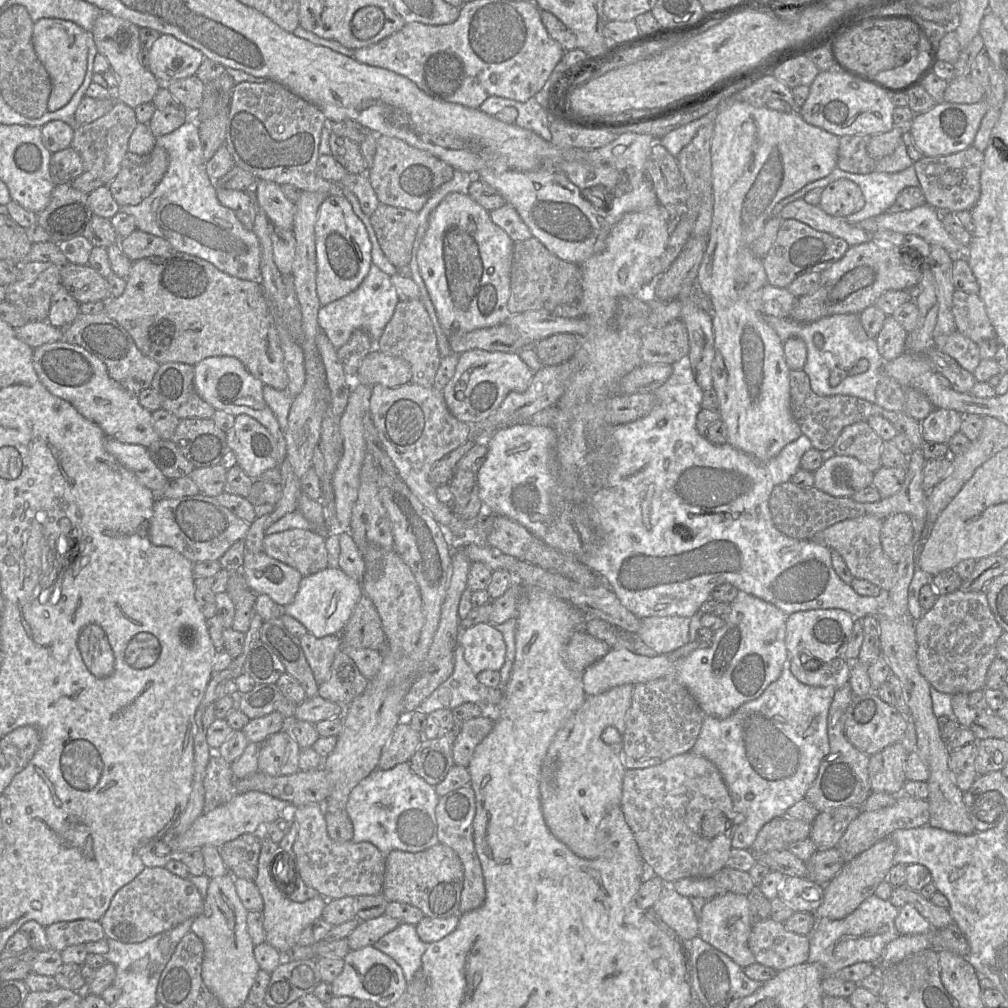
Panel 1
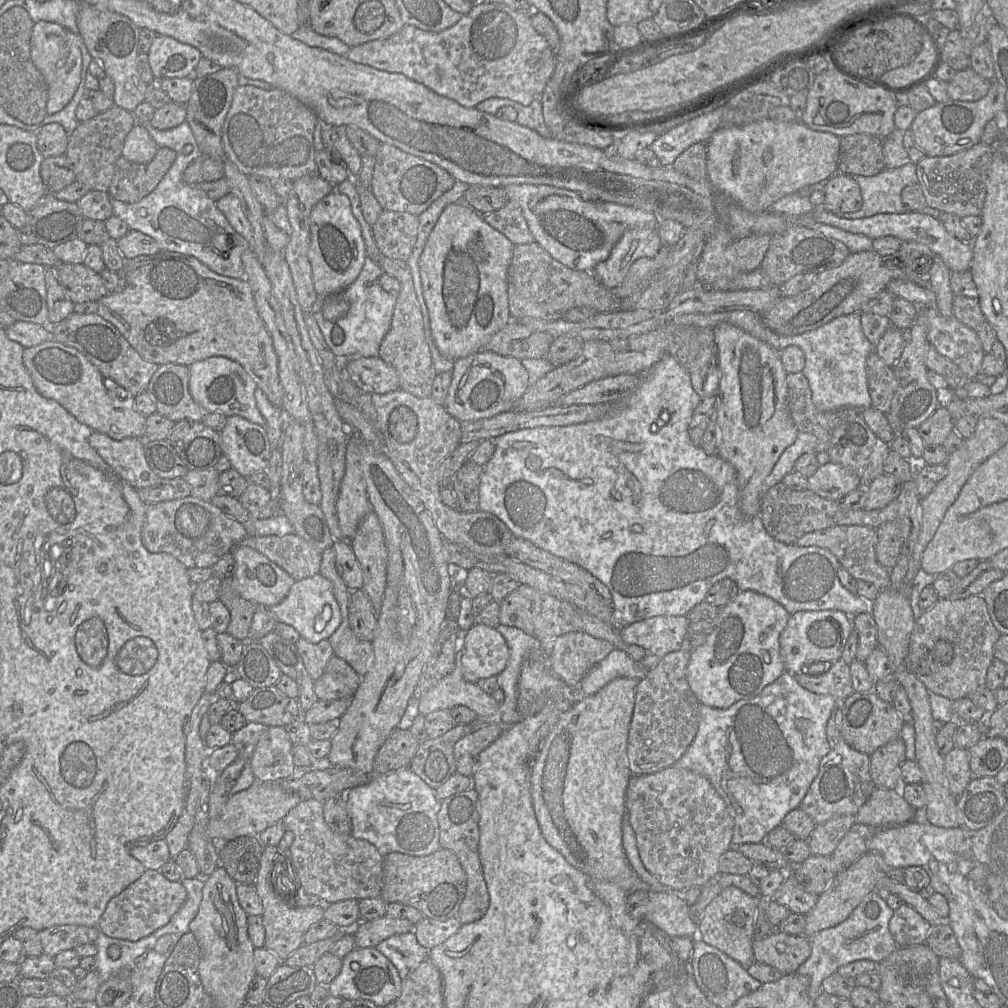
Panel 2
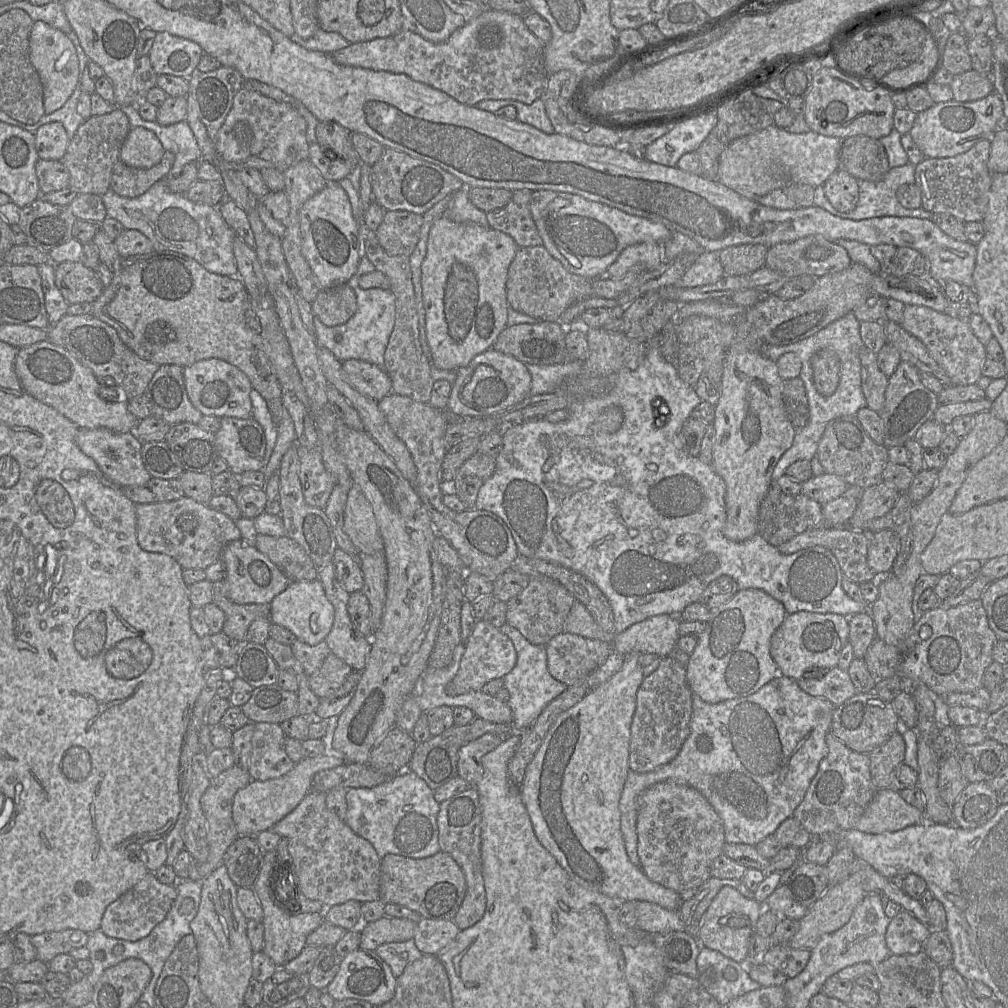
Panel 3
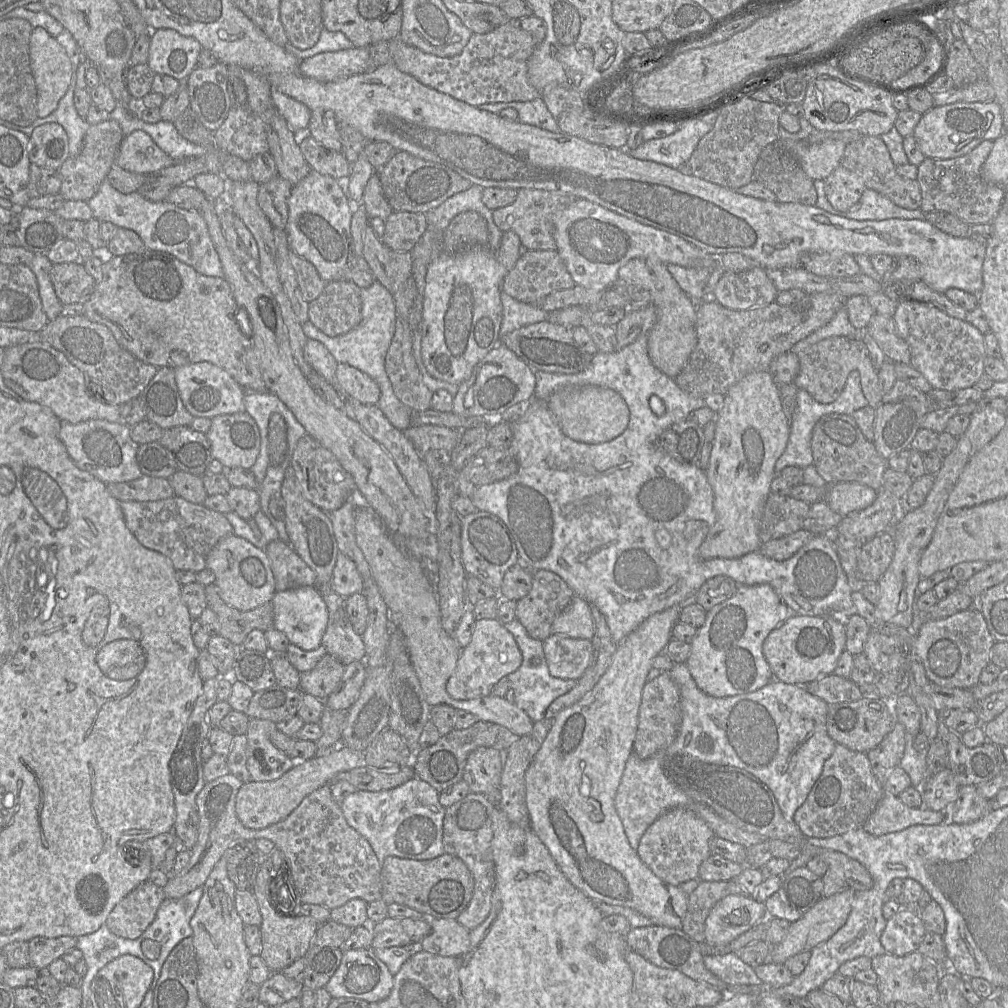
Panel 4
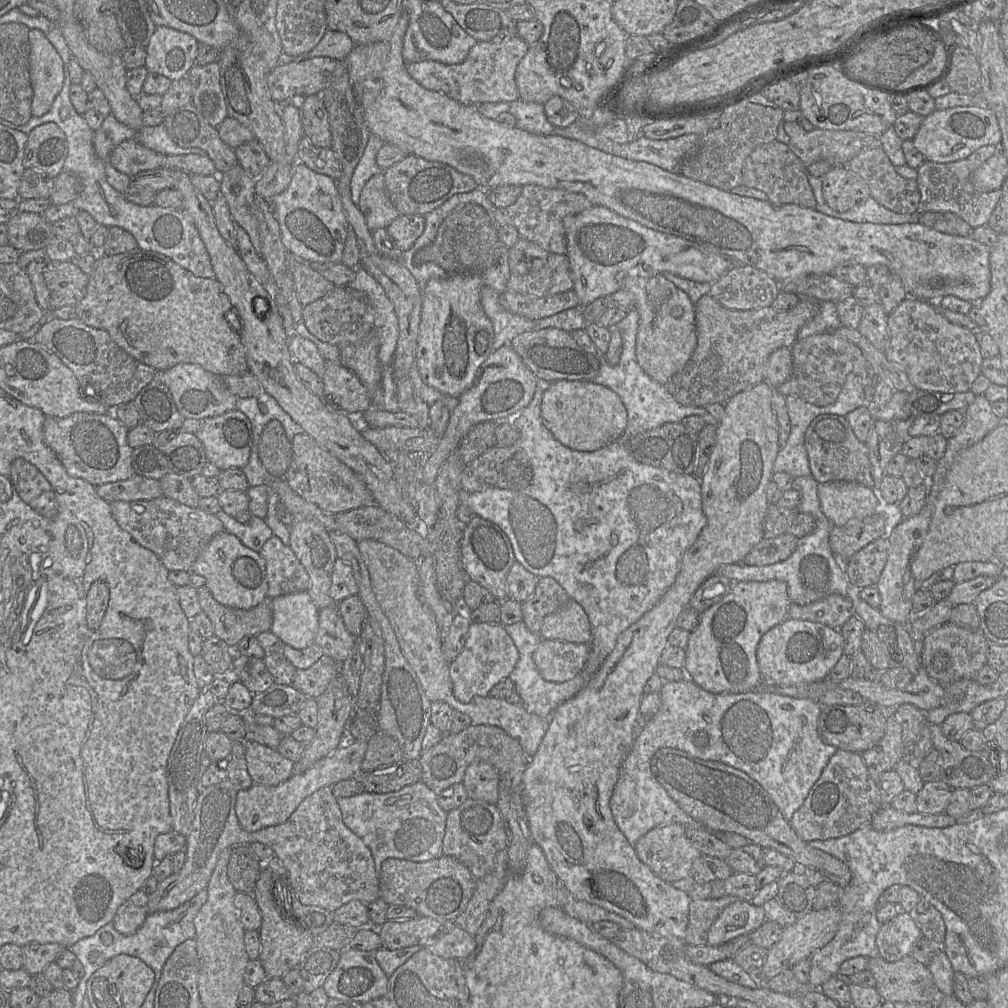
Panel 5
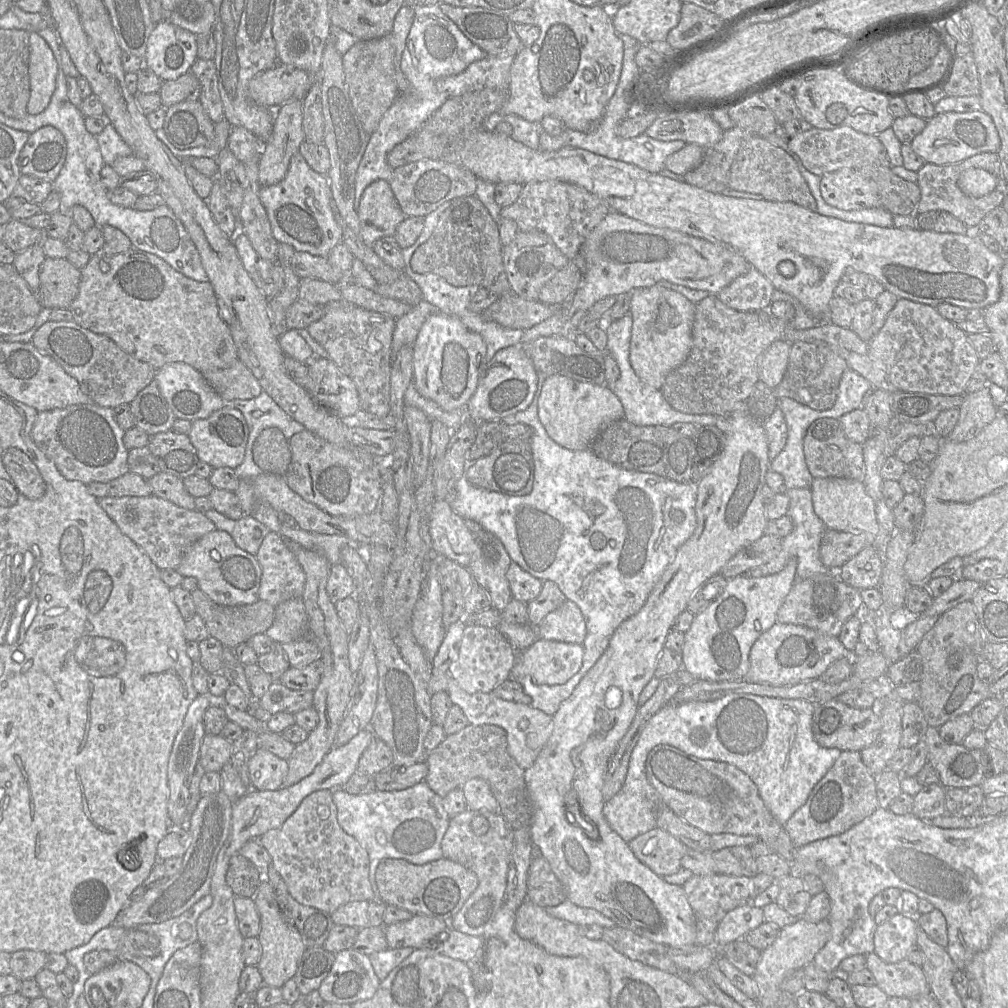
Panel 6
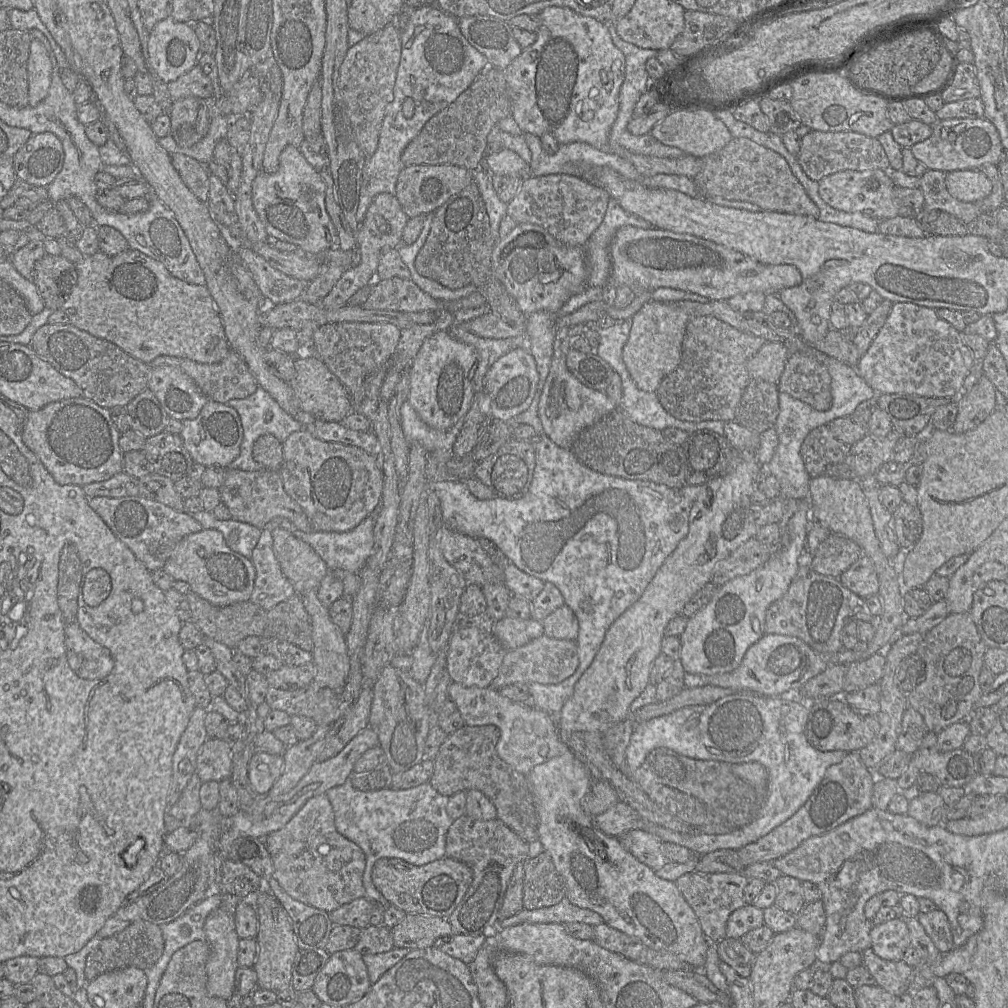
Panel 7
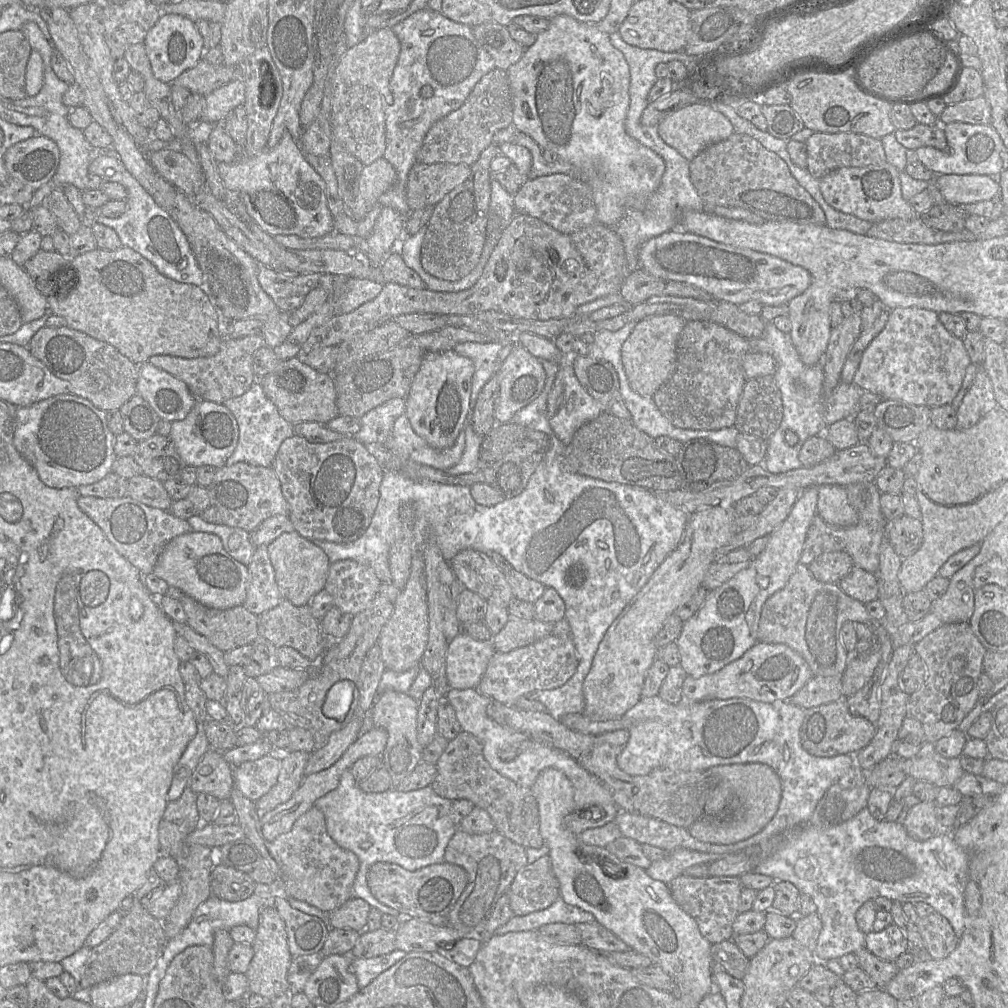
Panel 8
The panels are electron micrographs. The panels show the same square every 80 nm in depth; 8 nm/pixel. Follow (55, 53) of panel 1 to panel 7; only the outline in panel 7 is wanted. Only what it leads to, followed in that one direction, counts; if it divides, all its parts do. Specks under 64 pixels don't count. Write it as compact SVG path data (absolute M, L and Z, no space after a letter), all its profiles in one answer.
M32 38L27 64L29 106L36 106L48 94L52 70L53 65L45 46Z

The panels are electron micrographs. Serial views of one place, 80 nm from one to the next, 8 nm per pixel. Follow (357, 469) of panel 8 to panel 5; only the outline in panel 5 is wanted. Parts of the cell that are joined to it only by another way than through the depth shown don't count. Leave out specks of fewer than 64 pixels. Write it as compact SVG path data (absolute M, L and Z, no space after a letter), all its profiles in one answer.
M306 432L291 441L292 459L285 475L287 484L306 501L328 513L343 513L375 504L371 492L352 469L319 446Z

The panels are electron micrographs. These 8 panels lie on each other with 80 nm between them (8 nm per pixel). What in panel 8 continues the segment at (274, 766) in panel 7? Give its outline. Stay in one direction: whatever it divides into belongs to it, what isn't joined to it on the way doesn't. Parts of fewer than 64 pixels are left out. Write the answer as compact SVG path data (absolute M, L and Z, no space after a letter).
M274 749L269 754L233 767L234 786L253 802L265 795L277 782L281 752Z

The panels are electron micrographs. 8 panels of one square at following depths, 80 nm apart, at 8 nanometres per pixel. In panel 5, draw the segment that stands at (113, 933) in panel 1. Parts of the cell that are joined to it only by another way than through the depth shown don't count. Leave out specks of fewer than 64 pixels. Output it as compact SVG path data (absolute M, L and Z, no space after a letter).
M138 890L126 900L113 917L114 928L123 935L133 935L148 916L149 895Z

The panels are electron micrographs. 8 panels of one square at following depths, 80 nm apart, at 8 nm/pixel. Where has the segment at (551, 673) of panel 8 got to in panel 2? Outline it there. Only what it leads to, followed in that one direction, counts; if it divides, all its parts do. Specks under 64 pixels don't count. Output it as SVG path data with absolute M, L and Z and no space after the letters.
M583 631L558 636L550 644L549 667L554 675L573 688L578 688L584 675L603 660L614 646Z

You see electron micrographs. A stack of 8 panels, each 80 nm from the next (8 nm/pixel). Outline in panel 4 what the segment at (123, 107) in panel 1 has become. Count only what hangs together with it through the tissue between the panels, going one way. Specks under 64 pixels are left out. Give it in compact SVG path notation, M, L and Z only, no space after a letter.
M106 119L90 125L87 129L80 153L68 157L59 168L61 186L59 194L65 200L89 200L98 191L101 183L107 178L124 134L119 123L114 119Z

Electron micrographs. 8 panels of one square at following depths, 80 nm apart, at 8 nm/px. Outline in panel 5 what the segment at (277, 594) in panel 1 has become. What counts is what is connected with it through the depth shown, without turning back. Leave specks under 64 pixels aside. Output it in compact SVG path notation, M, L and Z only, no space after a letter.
M223 531L216 534L201 551L191 567L191 573L205 578L205 586L220 604L237 609L251 609L264 601L268 592L266 563L259 552L246 547L235 535Z

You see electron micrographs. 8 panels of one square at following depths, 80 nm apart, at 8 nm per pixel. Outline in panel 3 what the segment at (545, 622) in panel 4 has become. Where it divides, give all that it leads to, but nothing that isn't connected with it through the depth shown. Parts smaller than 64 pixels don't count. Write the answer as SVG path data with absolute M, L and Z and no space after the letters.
M533 575L530 576L526 588L506 602L506 623L516 628L532 644L546 645L554 636L563 633L565 619L575 601L573 595L556 580L543 575Z

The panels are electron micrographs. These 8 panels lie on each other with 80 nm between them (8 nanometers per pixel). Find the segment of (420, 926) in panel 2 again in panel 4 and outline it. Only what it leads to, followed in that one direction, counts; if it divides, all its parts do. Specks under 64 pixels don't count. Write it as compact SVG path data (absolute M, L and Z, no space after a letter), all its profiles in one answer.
M429 919L431 932L421 941L422 950L458 958L470 948L469 930L454 919Z

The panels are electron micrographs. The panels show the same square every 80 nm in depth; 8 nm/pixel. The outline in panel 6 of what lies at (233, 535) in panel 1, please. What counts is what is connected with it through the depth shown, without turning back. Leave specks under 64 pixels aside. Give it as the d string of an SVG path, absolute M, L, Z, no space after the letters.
M155 495L103 497L98 502L121 532L136 543L160 570L176 570L188 548L216 529L204 513L187 510Z

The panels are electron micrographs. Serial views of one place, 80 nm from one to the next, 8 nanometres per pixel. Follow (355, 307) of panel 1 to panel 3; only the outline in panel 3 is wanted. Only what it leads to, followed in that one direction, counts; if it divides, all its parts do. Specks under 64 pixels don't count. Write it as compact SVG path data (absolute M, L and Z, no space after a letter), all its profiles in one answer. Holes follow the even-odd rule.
M362 255L356 272L347 282L356 294L356 313L346 323L334 327L325 326L317 317L314 316L314 337L319 346L322 346L329 350L341 362L350 359L358 359L369 362L384 369L384 353L395 323L395 297L390 290L385 290L381 288L362 289L359 286L359 278L364 274L374 271L374 265L367 257ZM337 335L341 335L341 342L336 342L335 337Z

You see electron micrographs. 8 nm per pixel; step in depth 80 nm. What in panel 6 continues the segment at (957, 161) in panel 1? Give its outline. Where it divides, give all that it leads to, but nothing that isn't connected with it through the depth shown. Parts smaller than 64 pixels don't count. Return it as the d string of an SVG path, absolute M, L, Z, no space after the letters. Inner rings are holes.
M982 152L973 155L961 162L936 165L931 163L925 163L917 172L917 185L920 189L920 200L918 202L916 212L923 213L930 210L941 210L948 212L962 223L964 223L972 232L975 229L983 217L997 206L1001 206L1001 203L1006 194L1006 190L1003 187L1002 172L998 153L995 152ZM969 168L982 168L992 175L994 175L998 181L998 187L991 193L981 197L971 197L966 195L958 187L957 180L959 175Z

